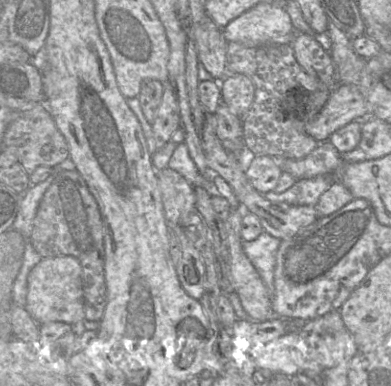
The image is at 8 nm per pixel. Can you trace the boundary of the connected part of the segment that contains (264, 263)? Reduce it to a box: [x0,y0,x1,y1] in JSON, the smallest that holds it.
[242,232,280,294]

